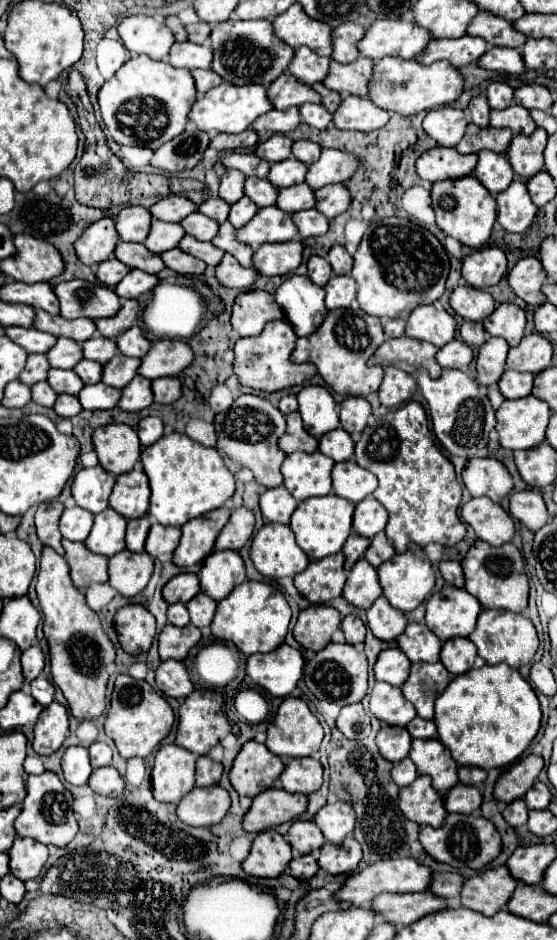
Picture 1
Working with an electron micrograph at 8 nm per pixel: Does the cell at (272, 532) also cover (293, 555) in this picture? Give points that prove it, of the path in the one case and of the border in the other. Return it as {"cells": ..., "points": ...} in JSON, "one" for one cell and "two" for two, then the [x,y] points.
{"cells":"one","points":[[280,547]]}

